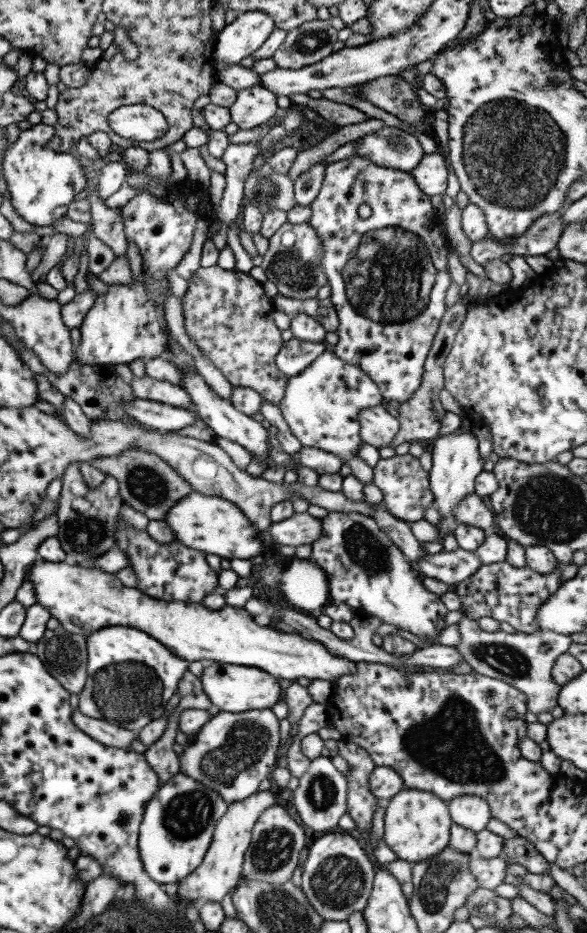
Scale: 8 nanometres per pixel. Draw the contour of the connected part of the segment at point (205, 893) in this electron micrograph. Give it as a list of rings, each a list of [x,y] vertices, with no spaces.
[[[257,791],[244,798],[244,800],[233,801],[228,804],[227,811],[215,824],[211,842],[203,855],[202,862],[177,884],[176,895],[183,898],[185,902],[200,901],[202,903],[206,901],[219,903],[223,900],[223,897],[240,880],[243,855],[250,843],[253,824],[265,808],[273,805],[274,796],[269,791]]]

